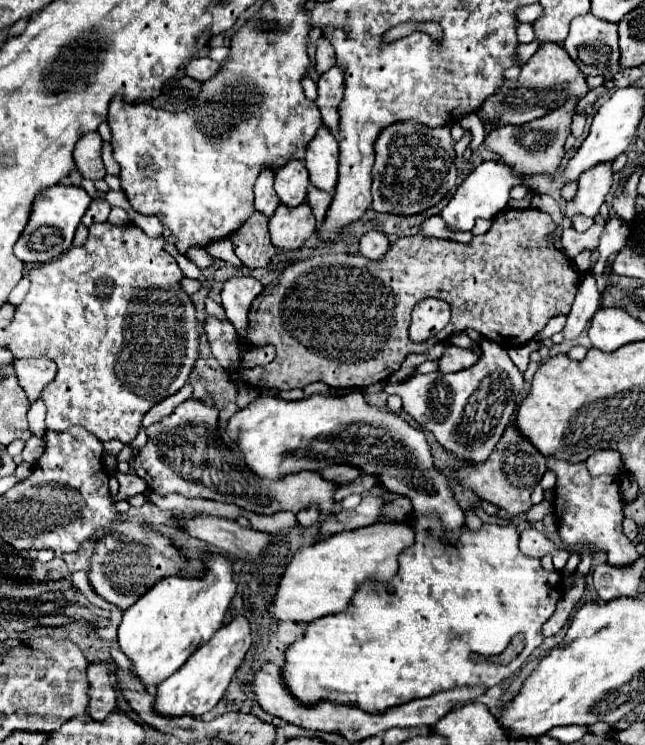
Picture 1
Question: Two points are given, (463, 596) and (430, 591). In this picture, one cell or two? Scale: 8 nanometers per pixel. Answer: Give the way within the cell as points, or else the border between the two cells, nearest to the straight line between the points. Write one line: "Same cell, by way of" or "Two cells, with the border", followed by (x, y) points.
Same cell, by way of (450, 580)

